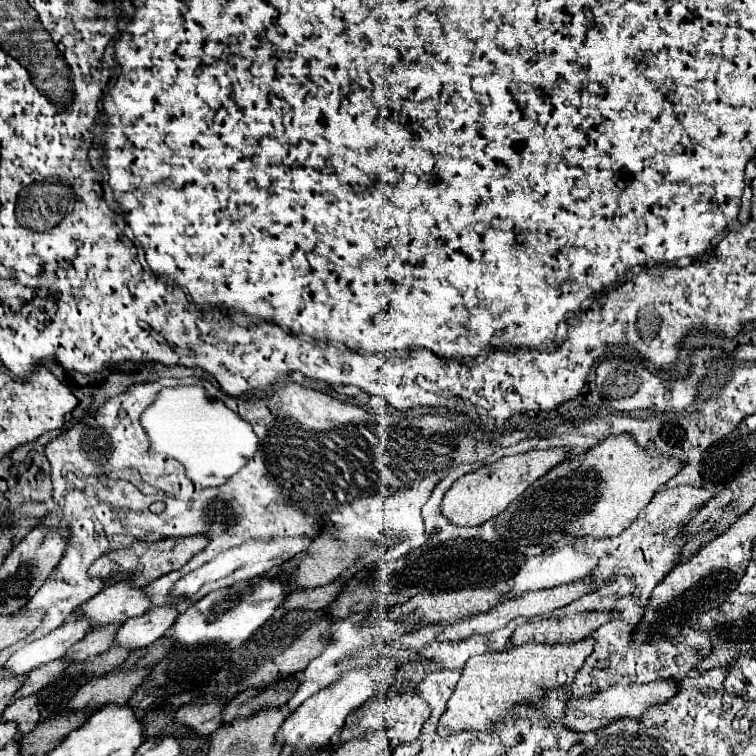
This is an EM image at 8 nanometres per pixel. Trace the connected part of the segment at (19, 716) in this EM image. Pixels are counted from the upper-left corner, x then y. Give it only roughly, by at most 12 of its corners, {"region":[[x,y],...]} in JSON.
{"region":[[34,695],[10,703],[2,721],[16,721],[20,735],[36,727]]}

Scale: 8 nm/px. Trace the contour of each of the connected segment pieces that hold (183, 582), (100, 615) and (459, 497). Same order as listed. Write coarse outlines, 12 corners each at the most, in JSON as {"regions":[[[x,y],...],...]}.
{"regions":[[[254,539],[176,581],[170,595],[200,601],[268,573],[310,539]],[[132,581],[112,583],[72,613],[88,625],[124,623],[150,607]],[[562,449],[502,457],[466,473],[440,511],[460,527],[502,513],[564,459]]]}

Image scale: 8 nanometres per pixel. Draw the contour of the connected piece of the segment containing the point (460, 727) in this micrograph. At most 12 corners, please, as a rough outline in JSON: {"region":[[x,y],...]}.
{"region":[[528,643],[472,657],[438,735],[492,733],[520,705],[544,707],[592,653]]}

